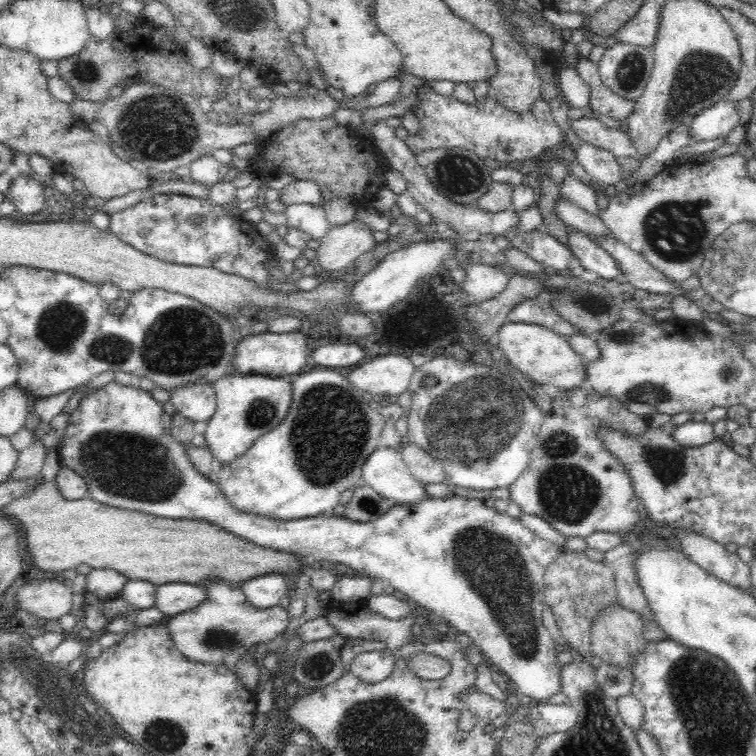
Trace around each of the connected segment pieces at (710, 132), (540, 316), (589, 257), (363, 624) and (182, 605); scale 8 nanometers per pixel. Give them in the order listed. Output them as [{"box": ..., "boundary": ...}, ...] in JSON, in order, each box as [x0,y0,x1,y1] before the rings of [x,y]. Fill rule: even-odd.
[{"box":[685,100,736,143],"boundary":[[[720,100],[694,116],[685,129],[693,143],[724,138],[736,125],[736,102]]]},{"box":[506,293,580,336],"boundary":[[[540,293],[534,298],[526,298],[518,305],[514,305],[506,315],[507,322],[525,322],[539,324],[558,333],[560,336],[577,333],[580,330],[574,328],[569,322],[560,318],[550,306],[550,298],[547,294]]]},{"box":[568,228,619,281],"boundary":[[[568,228],[569,249],[573,256],[580,260],[581,265],[599,276],[599,281],[611,281],[618,276],[619,268],[616,261],[599,246],[593,243],[588,234],[575,228]]]},{"box":[323,600,421,651],"boundary":[[[331,600],[329,607],[323,617],[328,621],[328,625],[334,629],[336,635],[344,639],[379,641],[385,643],[390,651],[405,645],[420,643],[421,638],[415,636],[411,628],[418,621],[410,615],[401,619],[390,619],[382,614],[370,609],[366,600],[358,601],[336,601]]]},{"box":[153,582,205,617],"boundary":[[[169,582],[155,585],[153,607],[166,617],[196,606],[204,597],[205,590],[197,584]]]}]

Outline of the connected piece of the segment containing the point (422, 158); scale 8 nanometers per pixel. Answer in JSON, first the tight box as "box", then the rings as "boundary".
{"box":[415,148,493,206],"boundary":[[[428,148],[415,154],[415,158],[438,192],[458,204],[474,206],[476,199],[490,188],[493,181],[493,170],[486,167],[478,155],[462,148]]]}

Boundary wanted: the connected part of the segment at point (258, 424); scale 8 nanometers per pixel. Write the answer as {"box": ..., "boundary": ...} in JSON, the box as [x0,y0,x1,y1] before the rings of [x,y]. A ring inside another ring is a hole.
{"box":[205,371,291,466],"boundary":[[[236,371],[213,382],[215,411],[206,422],[205,445],[221,466],[230,464],[242,456],[262,434],[266,434],[282,422],[291,401],[291,383],[283,377],[249,375]]]}

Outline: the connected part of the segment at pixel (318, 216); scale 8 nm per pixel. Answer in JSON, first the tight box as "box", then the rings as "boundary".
{"box":[283,204,332,240],"boundary":[[[289,204],[283,215],[286,228],[298,228],[314,240],[324,238],[332,227],[322,204]]]}

